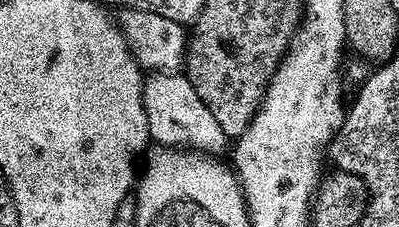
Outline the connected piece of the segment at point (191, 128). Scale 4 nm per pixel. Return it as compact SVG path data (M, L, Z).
M154 71L142 82L142 98L144 99L144 115L148 119L150 141L158 147L169 147L183 151L201 151L207 155L221 154L221 149L228 145L224 131L220 131L220 123L216 123L212 111L204 107L204 99L196 95L196 87L181 72L163 73Z

